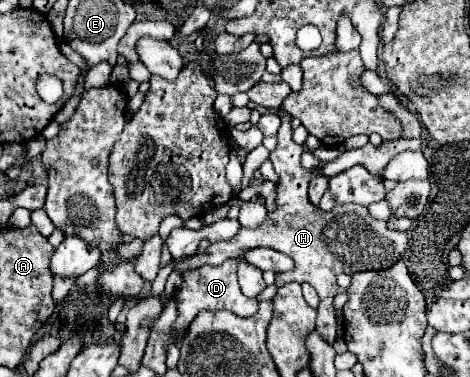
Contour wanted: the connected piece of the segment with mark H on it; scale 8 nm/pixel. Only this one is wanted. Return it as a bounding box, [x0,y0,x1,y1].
[173,107,407,343]

